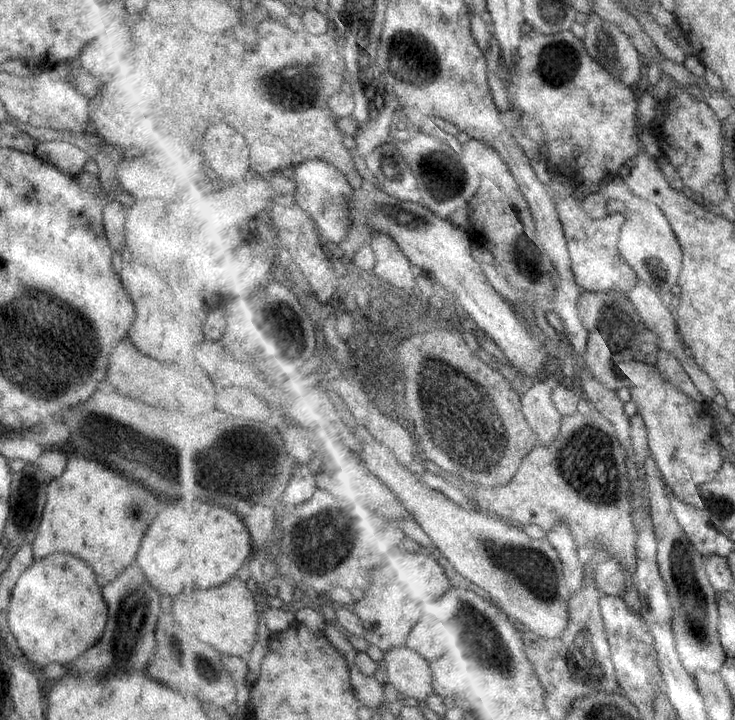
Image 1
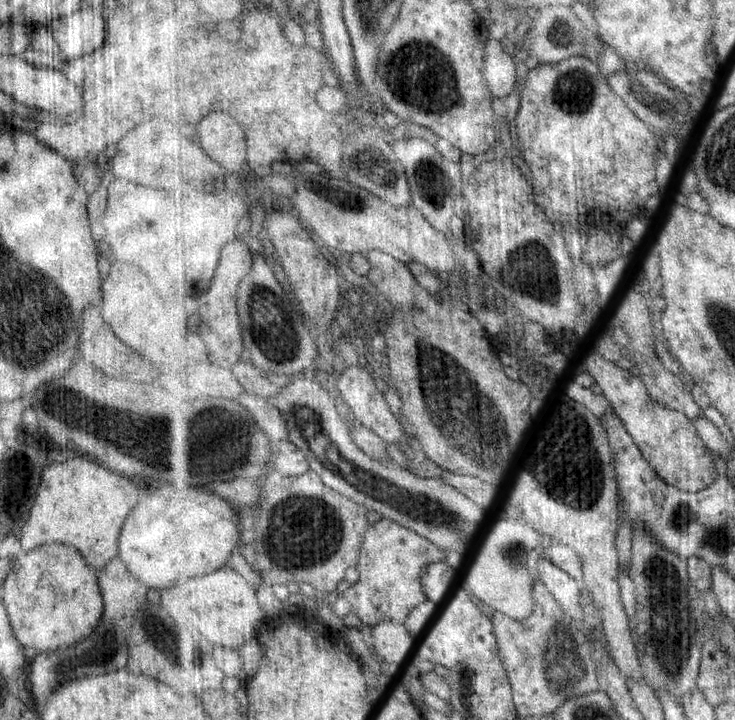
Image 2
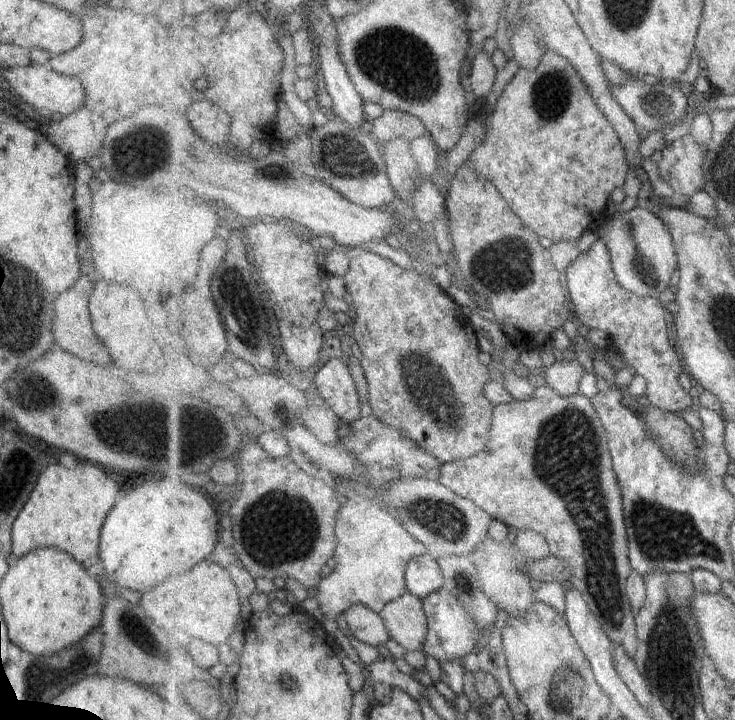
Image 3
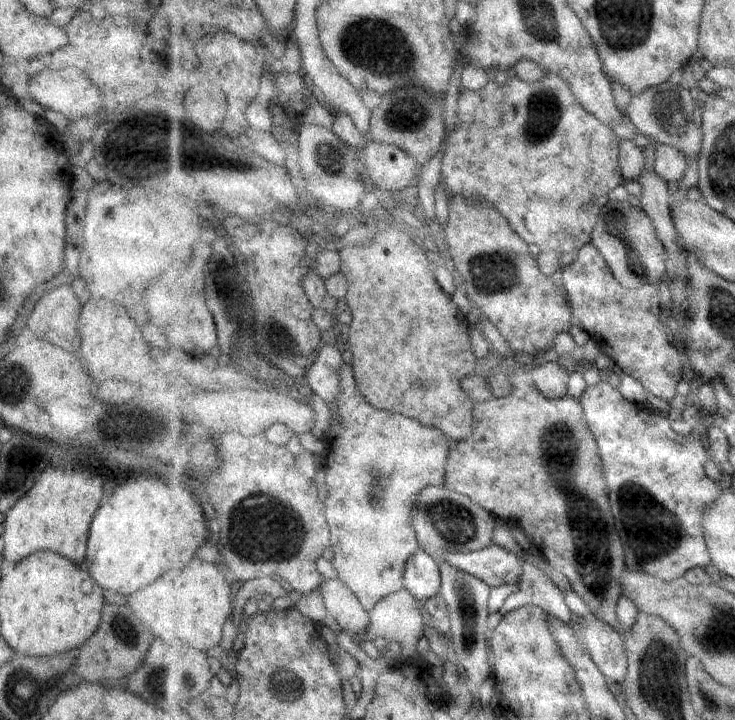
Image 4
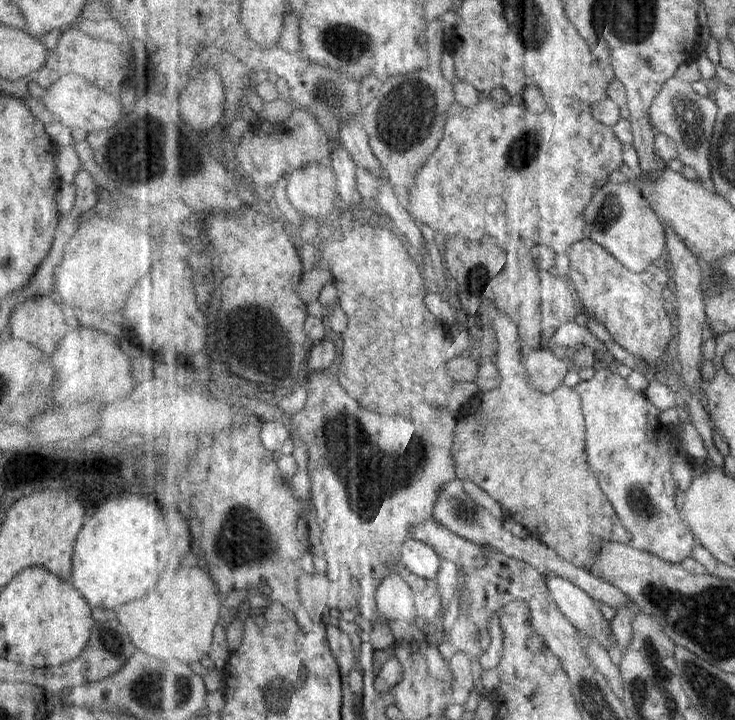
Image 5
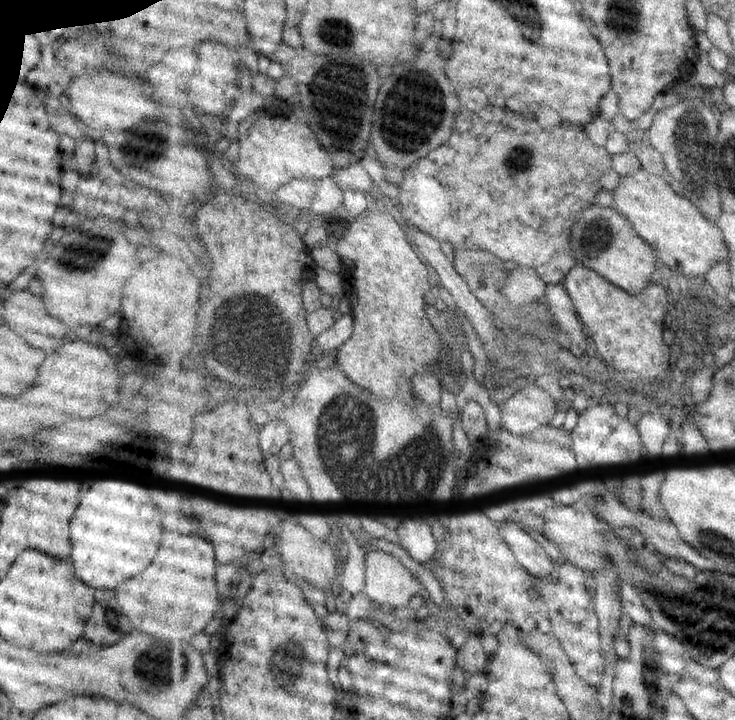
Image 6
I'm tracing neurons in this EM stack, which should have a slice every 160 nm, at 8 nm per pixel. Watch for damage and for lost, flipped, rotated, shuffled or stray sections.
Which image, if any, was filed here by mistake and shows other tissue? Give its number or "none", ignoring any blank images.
none

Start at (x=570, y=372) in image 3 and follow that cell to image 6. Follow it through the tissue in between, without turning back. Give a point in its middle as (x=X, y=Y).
(x=532, y=409)

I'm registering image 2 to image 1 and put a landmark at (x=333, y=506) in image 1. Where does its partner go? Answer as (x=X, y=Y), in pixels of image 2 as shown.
(x=331, y=494)

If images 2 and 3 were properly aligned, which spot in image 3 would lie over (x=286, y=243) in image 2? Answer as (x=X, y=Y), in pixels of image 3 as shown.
(x=278, y=239)

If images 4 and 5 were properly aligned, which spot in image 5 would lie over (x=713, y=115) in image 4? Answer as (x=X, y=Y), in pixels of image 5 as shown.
(x=718, y=104)

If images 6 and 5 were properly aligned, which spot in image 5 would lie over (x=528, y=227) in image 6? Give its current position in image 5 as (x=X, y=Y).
(x=533, y=207)

